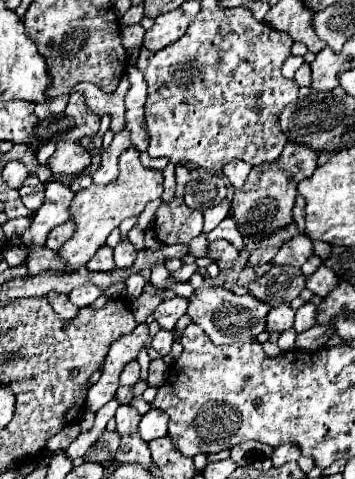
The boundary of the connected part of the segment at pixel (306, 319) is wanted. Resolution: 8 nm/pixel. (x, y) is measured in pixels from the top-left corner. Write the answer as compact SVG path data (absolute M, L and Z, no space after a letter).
M304 304L298 312L296 312L296 320L294 320L294 330L296 332L304 332L308 328L312 328L316 324L316 316L318 316L318 308L314 304Z

